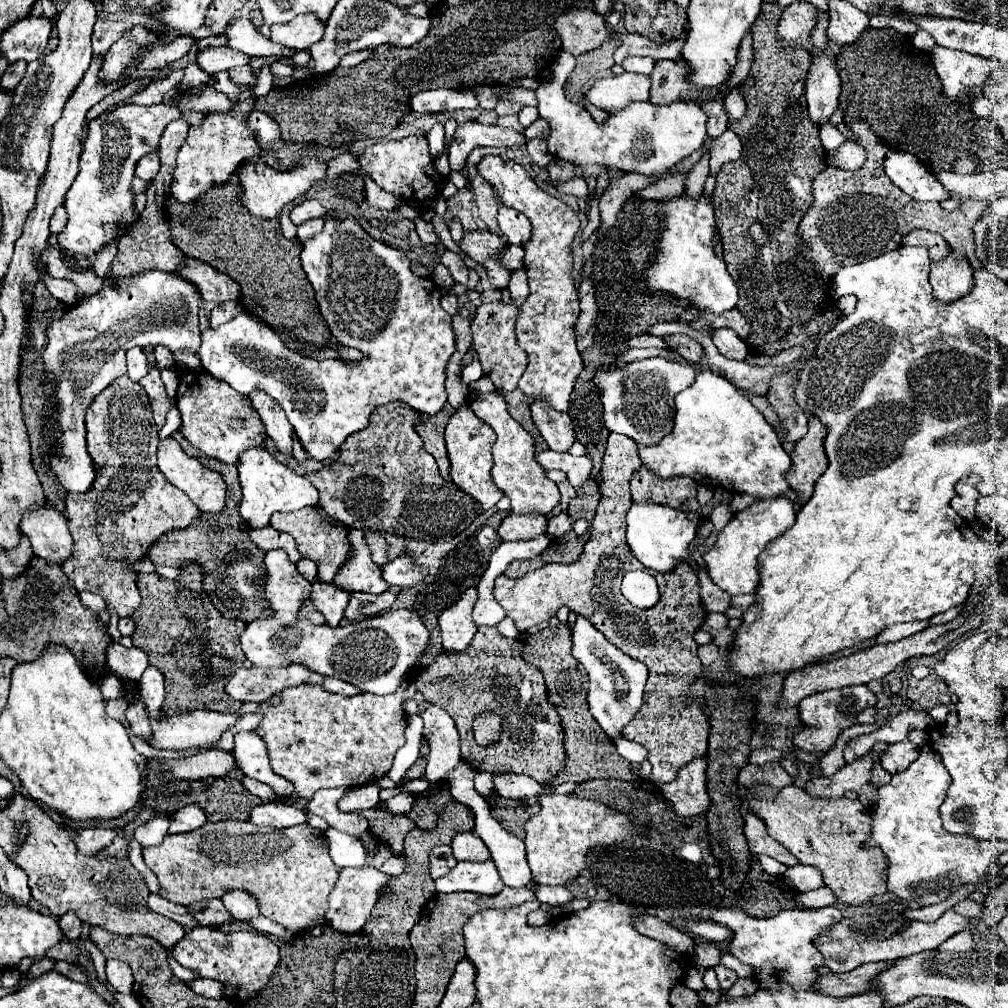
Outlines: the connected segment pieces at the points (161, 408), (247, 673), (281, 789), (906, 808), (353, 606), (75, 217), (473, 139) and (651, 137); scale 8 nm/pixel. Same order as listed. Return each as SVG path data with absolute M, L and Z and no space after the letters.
M151 368L147 376L143 376L139 380L139 384L145 388L149 400L151 400L151 410L153 410L153 420L155 420L155 426L157 430L165 424L165 414L167 410L171 408L171 400L167 398L167 392L165 392L165 386L161 382L161 376L159 376L159 370L157 368Z
M289 664L285 668L241 668L225 684L227 696L239 702L263 702L267 696L281 692L289 686L309 682L309 668Z
M241 732L235 736L233 758L235 758L237 770L243 776L269 784L277 796L293 794L293 784L289 784L289 780L277 776L271 770L265 742L255 732Z
M923 746L919 758L907 770L895 774L889 784L879 788L879 800L871 808L873 836L869 844L879 846L889 858L887 886L891 894L903 900L931 906L943 902L967 882L987 886L993 878L989 868L995 860L995 842L949 834L941 828L939 804L945 800L949 784L951 776L941 756Z
M391 590L383 594L365 594L365 592L353 592L351 600L345 608L345 620L349 622L359 622L363 618L371 618L381 614L383 610L389 610L391 604L395 602L395 594Z
M125 104L113 112L103 112L89 124L89 136L83 146L79 160L79 174L65 194L65 208L69 212L69 222L63 232L57 234L59 248L65 258L63 264L75 272L93 270L97 252L101 252L109 242L119 236L119 230L127 232L137 220L135 198L131 194L131 180L135 176L135 164L147 152L157 150L159 138L165 126L175 118L185 118L191 125L203 122L205 114L181 112L173 106L135 106Z
M477 120L465 122L463 126L457 126L451 138L449 164L451 164L451 170L461 172L473 148L479 148L479 146L513 148L513 146L525 146L525 144L527 144L525 136L515 130L505 130L499 126L485 126L485 124L479 124Z
M561 51L551 64L553 79L542 82L535 90L539 98L539 114L551 126L547 138L549 154L575 166L577 178L599 178L601 172L635 172L649 176L651 182L657 182L669 174L669 170L685 160L691 152L701 148L705 142L705 124L707 114L701 110L699 98L687 102L673 102L669 106L655 106L651 102L633 102L621 110L609 112L607 122L597 124L593 116L571 102L563 94L565 75L570 75L576 66L576 58Z

